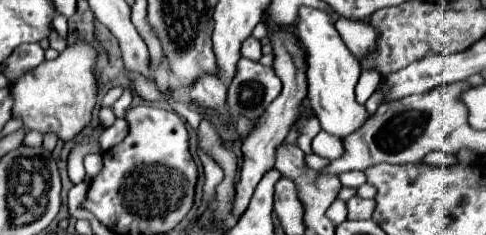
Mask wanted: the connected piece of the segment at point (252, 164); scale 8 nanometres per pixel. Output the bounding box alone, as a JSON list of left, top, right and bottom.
[232,27,308,217]

